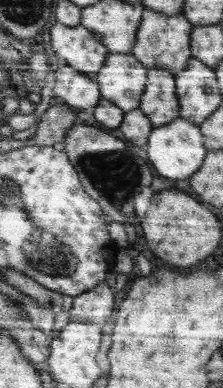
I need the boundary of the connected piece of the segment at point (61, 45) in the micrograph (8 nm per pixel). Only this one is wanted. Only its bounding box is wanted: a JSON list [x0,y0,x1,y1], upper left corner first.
[49,22,110,76]

